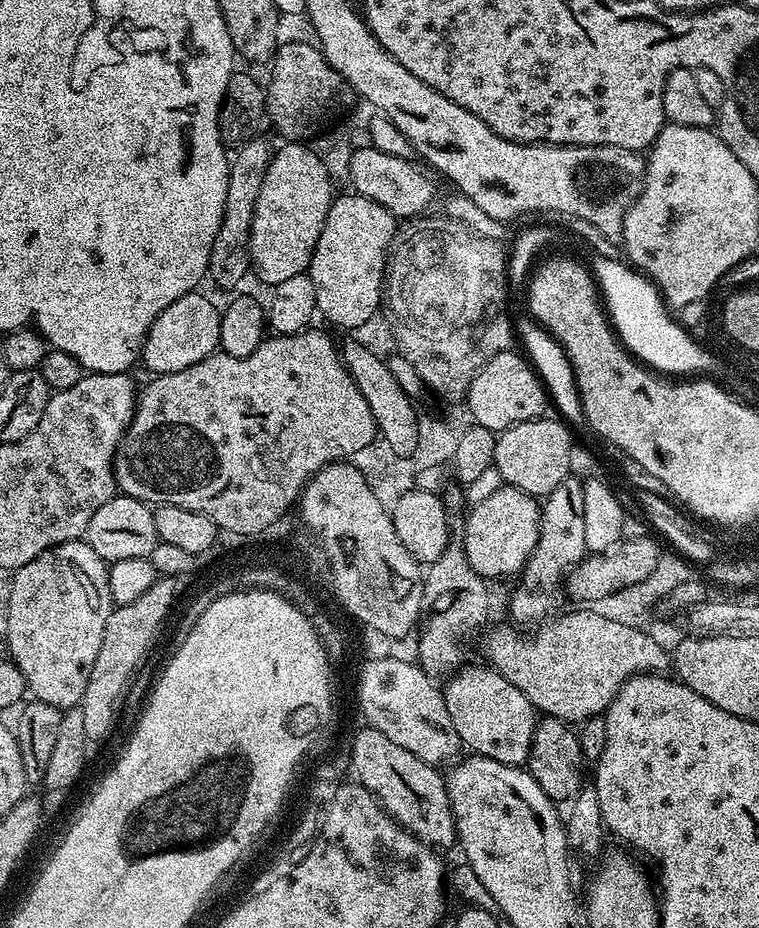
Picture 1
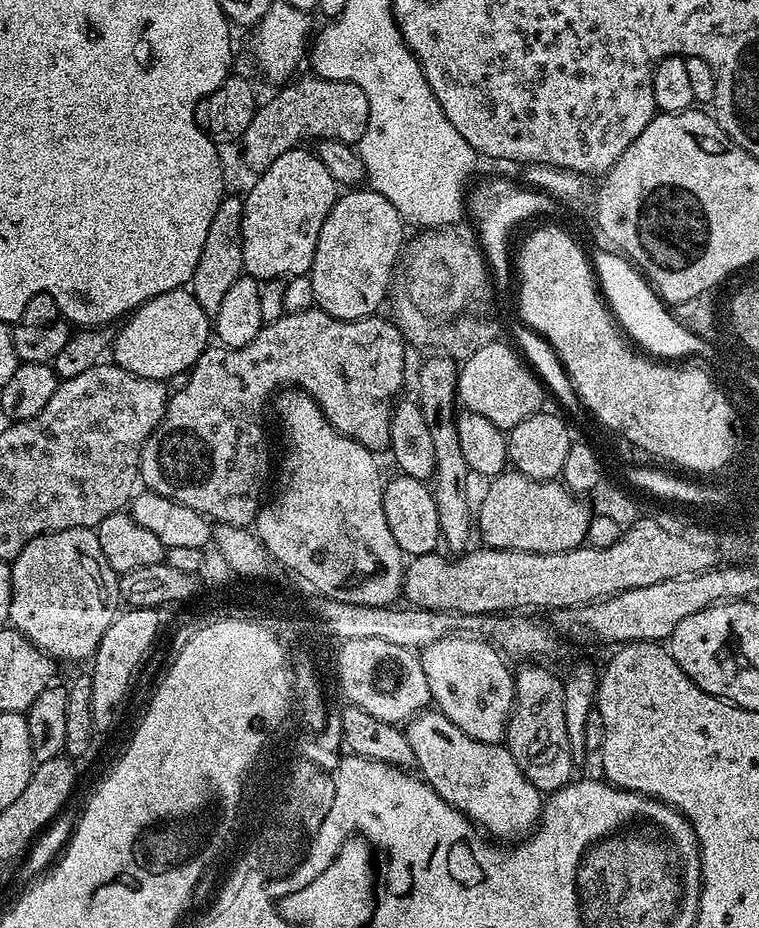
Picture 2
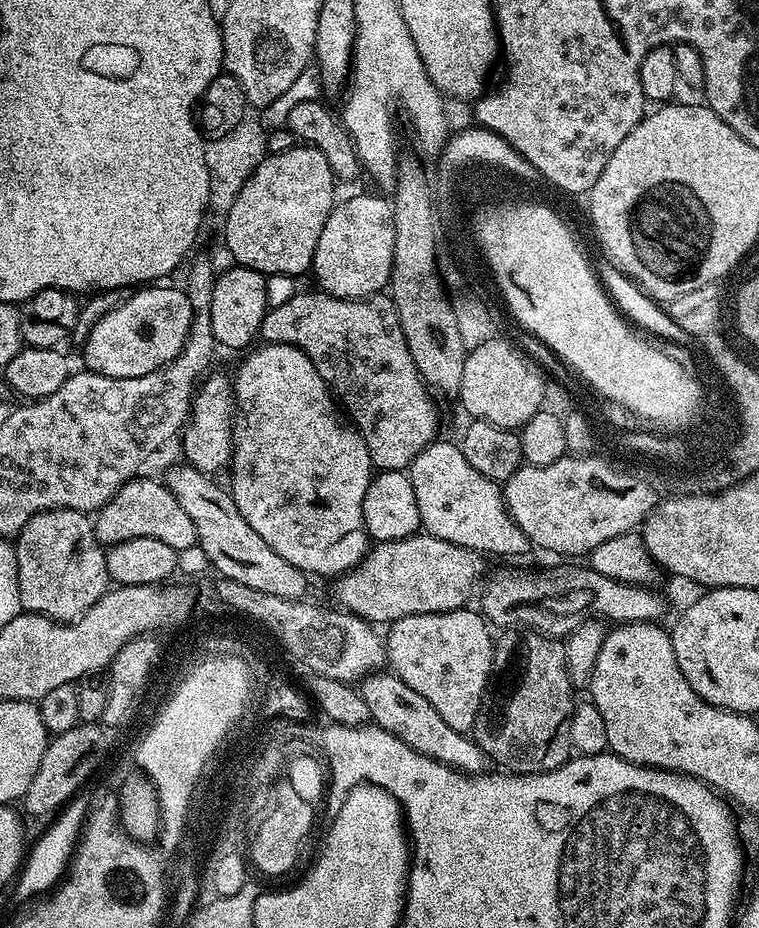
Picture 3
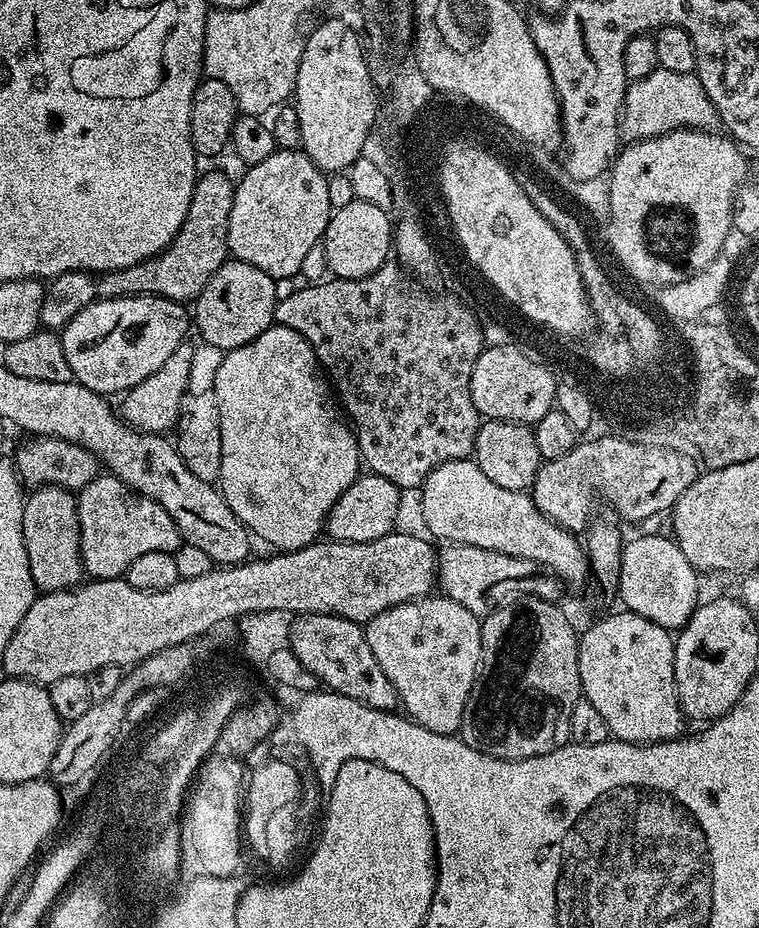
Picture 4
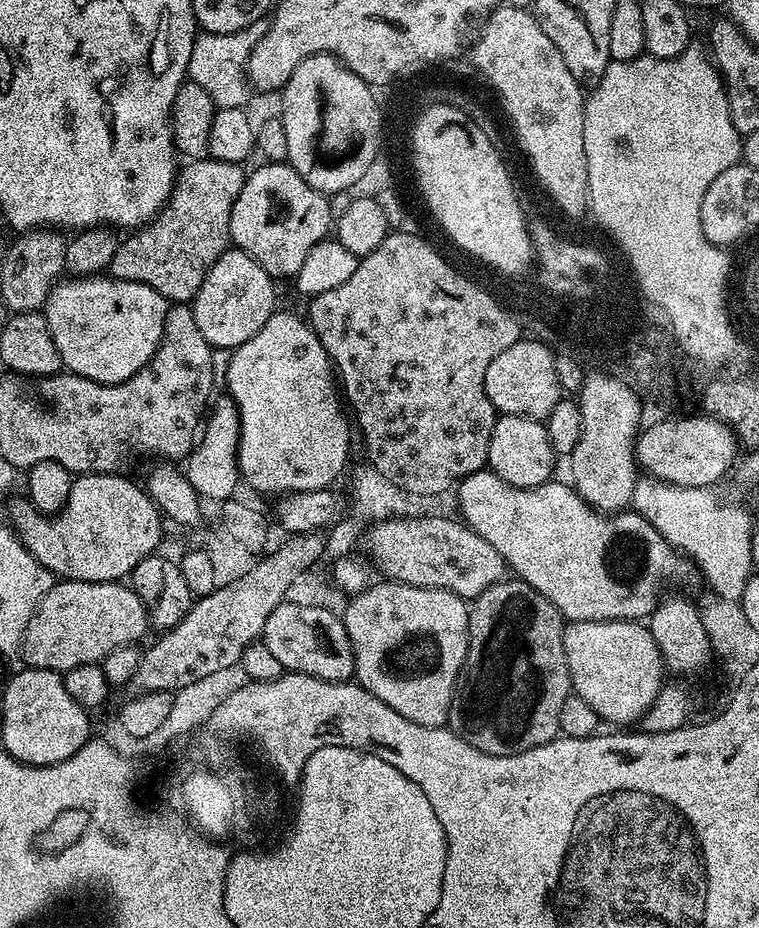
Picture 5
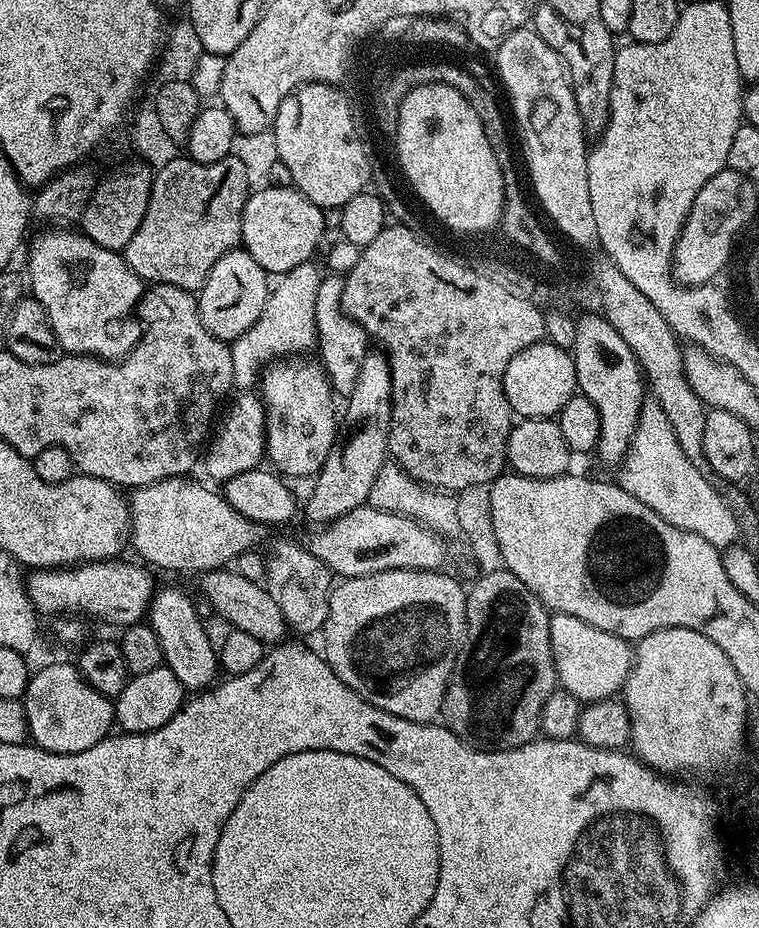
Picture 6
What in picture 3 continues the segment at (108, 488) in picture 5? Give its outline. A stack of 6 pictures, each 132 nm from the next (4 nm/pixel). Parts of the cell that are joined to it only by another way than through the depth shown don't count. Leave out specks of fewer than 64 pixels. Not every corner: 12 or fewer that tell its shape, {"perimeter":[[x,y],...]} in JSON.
{"perimeter":[[137,478],[95,513],[105,546],[197,544],[167,483]]}

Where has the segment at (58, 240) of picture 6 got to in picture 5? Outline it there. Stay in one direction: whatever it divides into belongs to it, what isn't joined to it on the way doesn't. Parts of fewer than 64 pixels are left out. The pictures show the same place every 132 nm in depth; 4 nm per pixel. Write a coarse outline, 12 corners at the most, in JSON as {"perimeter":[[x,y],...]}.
{"perimeter":[[107,274],[64,278],[42,309],[61,365],[126,382],[170,302]]}

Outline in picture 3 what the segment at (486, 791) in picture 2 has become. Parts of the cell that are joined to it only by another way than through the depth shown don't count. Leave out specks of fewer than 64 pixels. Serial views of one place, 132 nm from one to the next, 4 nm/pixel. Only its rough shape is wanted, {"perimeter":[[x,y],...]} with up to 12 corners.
{"perimeter":[[391,671],[359,690],[371,723],[469,774],[488,757]]}

